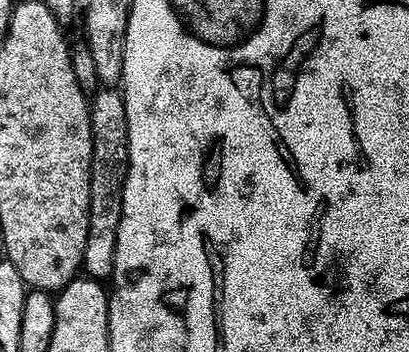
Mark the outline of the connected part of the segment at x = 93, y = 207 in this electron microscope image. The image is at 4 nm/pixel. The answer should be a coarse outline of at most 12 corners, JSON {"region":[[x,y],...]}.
{"region":[[123,93],[89,100],[89,238],[82,271],[110,277],[129,146]]}

